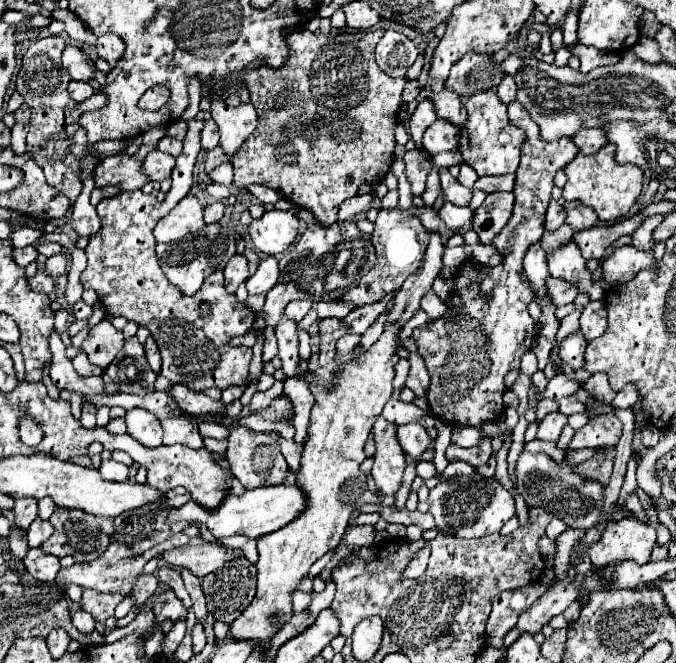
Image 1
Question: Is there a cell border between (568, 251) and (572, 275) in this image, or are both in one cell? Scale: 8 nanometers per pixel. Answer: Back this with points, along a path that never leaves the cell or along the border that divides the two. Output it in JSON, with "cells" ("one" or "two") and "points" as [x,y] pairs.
{"cells":"one","points":[[568,264]]}

